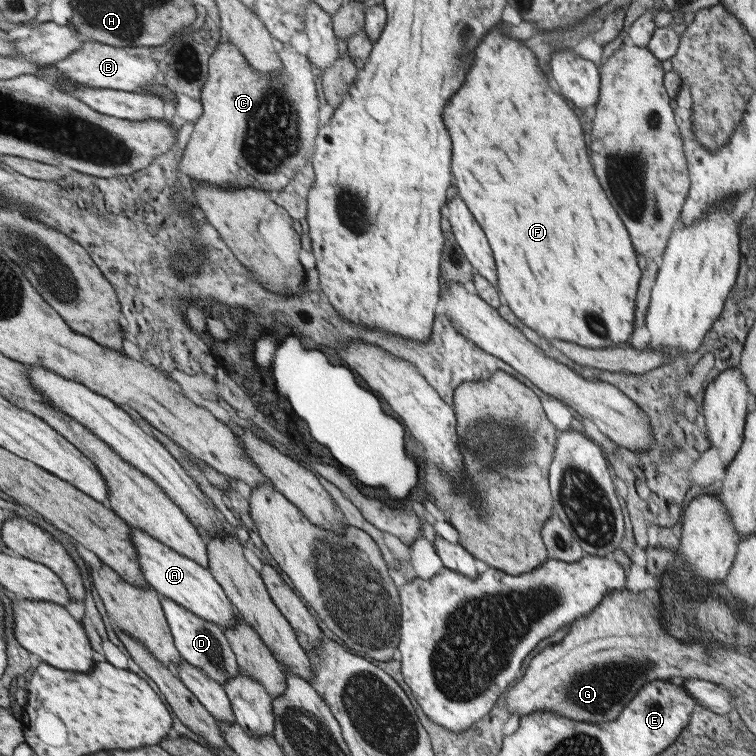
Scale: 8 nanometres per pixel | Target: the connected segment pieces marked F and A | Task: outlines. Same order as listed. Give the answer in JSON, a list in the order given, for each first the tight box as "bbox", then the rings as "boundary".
[{"bbox":[445,28,641,348],"boundary":[[[493,28],[493,32],[481,40],[485,44],[477,48],[475,68],[469,68],[465,88],[453,96],[449,112],[445,112],[445,124],[449,124],[449,136],[453,136],[457,194],[465,200],[477,224],[481,222],[493,250],[497,276],[501,276],[501,284],[496,289],[502,302],[527,328],[546,339],[556,338],[585,348],[613,347],[617,342],[627,341],[634,325],[633,302],[636,302],[641,272],[633,246],[589,164],[585,140],[581,144],[577,116],[565,100],[549,88],[535,56],[525,56],[531,50],[525,50],[523,42],[505,36],[499,29]]]},{"bbox":[132,529,237,627],"boundary":[[[133,529],[132,539],[135,541],[140,555],[141,569],[151,586],[154,586],[164,597],[177,601],[188,608],[195,616],[222,627],[233,627],[236,624],[237,612],[227,594],[217,584],[216,579],[208,572],[206,566],[196,564],[188,556],[173,550],[147,532]]]}]

